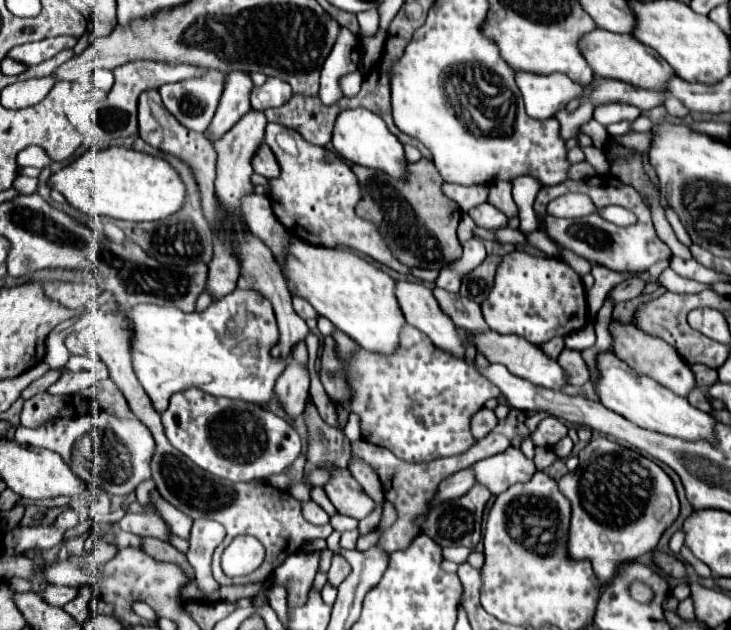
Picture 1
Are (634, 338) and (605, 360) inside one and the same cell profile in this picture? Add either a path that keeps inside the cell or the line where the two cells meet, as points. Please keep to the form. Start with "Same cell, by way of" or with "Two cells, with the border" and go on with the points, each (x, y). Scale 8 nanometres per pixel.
Two cells, with the border (614, 353), (622, 361), (636, 369), (636, 371), (651, 377), (660, 385), (676, 393), (676, 395), (686, 397)

